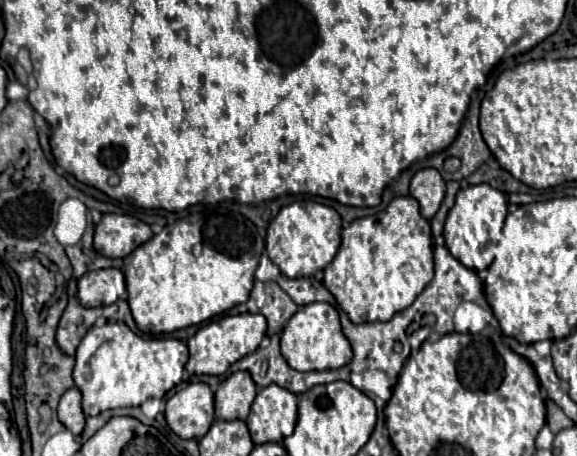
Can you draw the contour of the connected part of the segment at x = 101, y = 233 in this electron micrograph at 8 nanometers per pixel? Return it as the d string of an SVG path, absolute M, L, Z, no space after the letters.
M107 213L95 227L95 251L103 257L127 257L141 243L151 239L147 223L131 215Z

